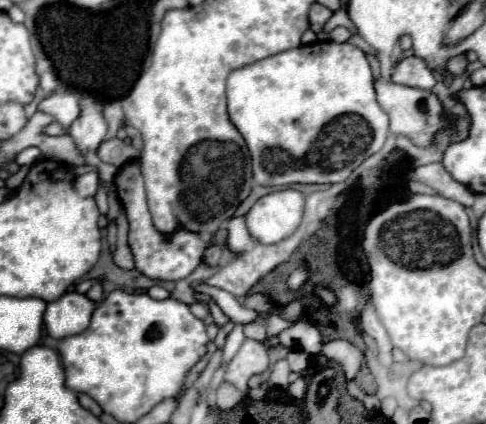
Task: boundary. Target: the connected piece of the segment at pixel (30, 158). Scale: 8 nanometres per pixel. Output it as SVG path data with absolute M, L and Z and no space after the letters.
M30 146L30 148L26 148L24 152L20 152L18 156L16 156L16 162L20 164L20 166L32 166L36 160L40 160L42 158L42 152L40 152L40 148L36 148L36 146Z

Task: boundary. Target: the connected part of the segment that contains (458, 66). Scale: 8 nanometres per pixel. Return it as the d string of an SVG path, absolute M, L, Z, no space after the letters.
M464 54L458 56L458 58L452 58L452 60L448 62L448 70L450 70L454 76L464 74L464 72L466 72L466 66L468 66L468 60L466 60Z

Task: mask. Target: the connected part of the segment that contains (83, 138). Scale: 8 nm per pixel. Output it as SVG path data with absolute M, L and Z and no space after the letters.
M92 96L82 98L82 114L68 128L68 134L74 138L74 144L78 152L84 156L86 164L98 166L100 180L112 182L118 168L112 164L104 164L96 154L98 146L104 142L104 136L106 136L106 120L102 116L102 104L96 98Z

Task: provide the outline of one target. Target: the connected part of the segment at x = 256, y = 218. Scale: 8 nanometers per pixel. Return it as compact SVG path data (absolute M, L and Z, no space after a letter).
M286 188L262 196L246 214L246 228L260 244L276 244L294 234L300 226L304 194Z

